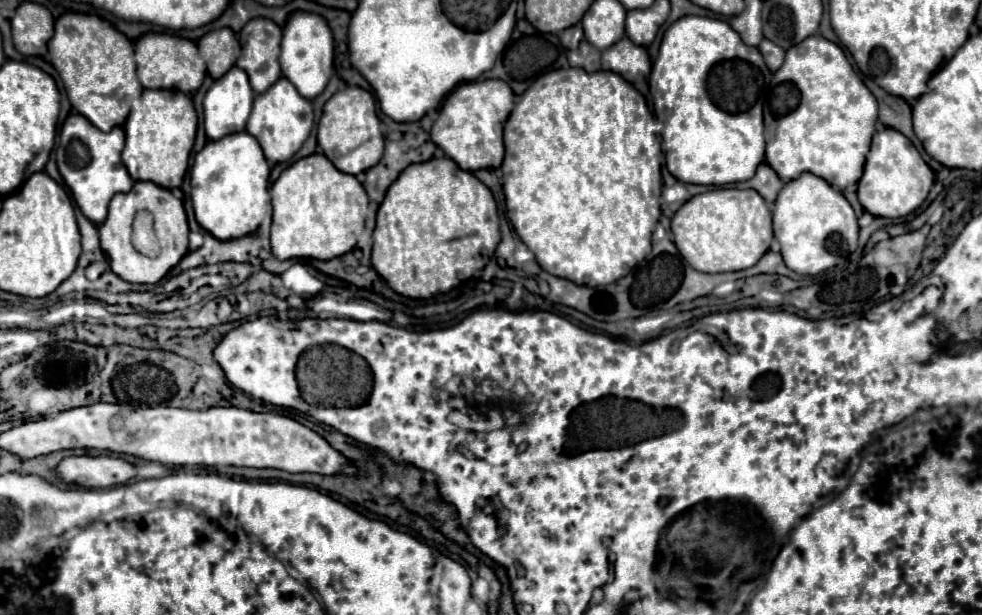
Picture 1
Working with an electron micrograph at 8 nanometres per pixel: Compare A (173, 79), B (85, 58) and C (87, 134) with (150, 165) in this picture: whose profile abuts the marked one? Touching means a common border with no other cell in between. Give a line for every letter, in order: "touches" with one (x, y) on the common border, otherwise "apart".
A: touches (169, 89)
B: touches (132, 107)
C: touches (125, 165)

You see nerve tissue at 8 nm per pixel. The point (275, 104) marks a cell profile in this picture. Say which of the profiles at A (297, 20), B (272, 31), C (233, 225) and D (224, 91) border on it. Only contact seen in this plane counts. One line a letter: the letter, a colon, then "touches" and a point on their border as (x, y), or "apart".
A: touches (295, 87)
B: touches (269, 86)
C: touches (260, 146)
D: touches (250, 112)

